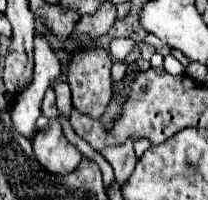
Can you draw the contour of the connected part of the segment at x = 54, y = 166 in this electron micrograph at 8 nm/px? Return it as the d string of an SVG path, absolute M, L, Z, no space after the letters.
M49 119L47 127L41 129L33 139L35 157L51 173L71 173L83 155L65 139L59 119Z

